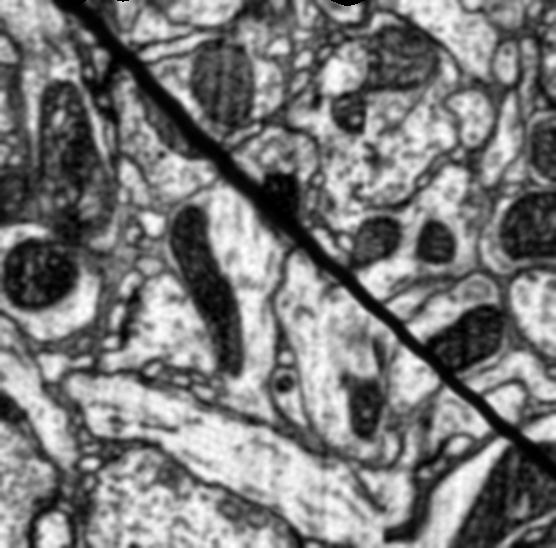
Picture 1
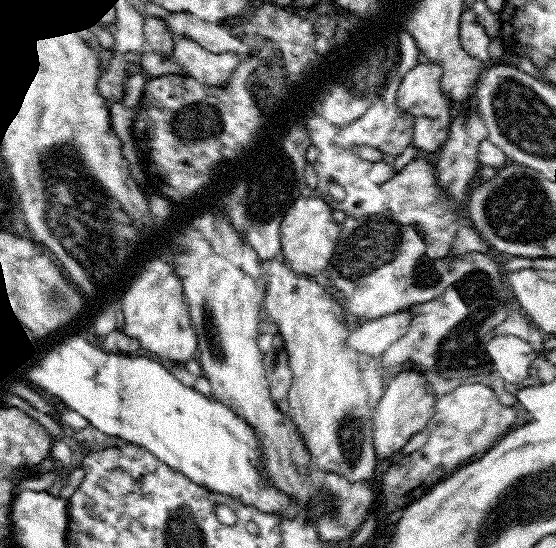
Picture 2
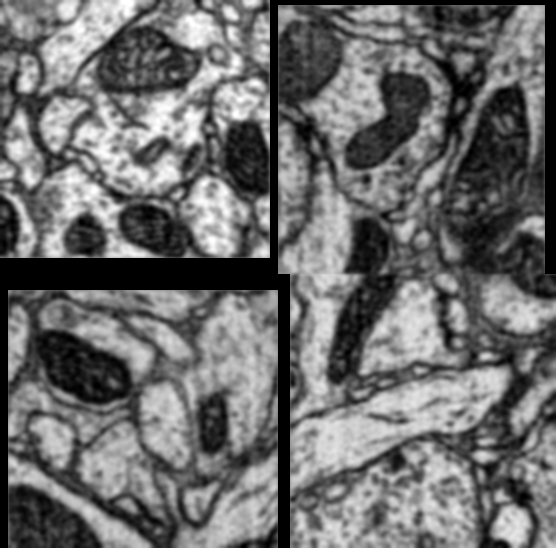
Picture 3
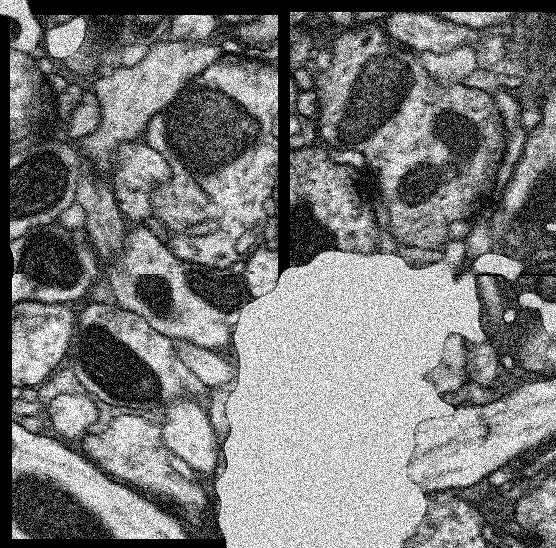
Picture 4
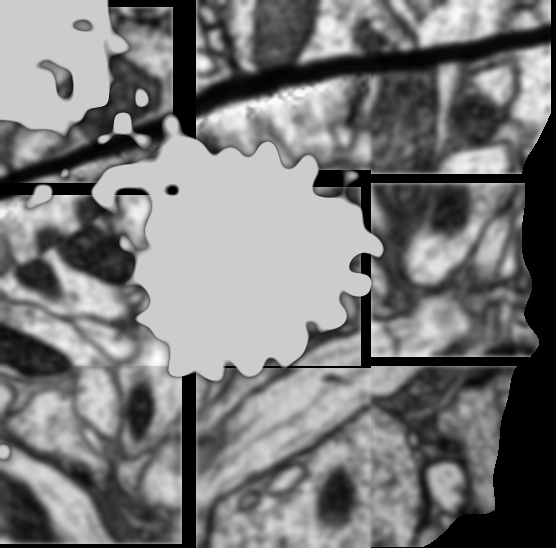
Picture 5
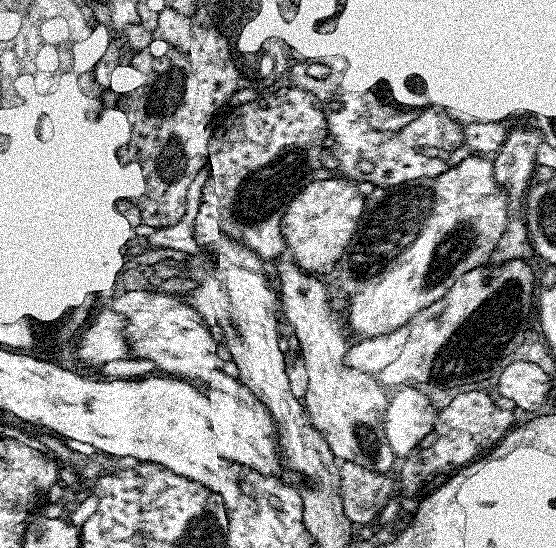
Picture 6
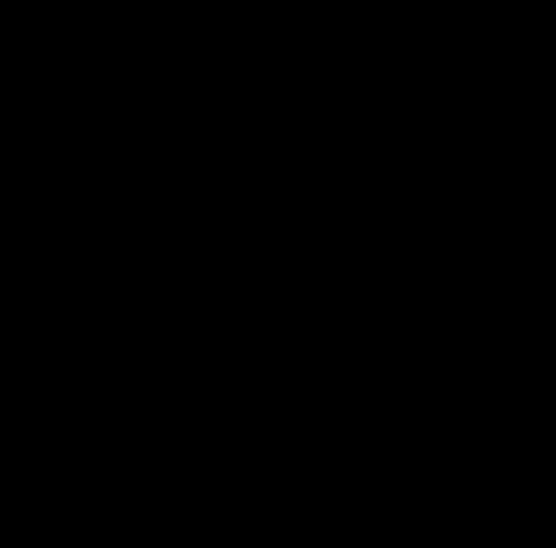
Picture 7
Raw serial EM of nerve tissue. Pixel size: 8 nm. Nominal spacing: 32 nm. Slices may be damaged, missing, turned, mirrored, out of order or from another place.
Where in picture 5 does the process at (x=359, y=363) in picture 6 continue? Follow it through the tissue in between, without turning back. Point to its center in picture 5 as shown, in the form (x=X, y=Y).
(x=115, y=345)

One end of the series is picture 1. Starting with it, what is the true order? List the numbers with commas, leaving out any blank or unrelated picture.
1, 3, 5, 4, 2, 6

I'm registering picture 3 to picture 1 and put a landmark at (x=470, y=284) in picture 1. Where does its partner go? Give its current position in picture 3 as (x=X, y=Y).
(x=68, y=308)

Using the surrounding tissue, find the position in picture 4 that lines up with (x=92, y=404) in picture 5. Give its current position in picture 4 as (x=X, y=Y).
(x=183, y=436)

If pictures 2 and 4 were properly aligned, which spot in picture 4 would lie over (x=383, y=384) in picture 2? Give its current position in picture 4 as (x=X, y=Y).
(x=208, y=414)

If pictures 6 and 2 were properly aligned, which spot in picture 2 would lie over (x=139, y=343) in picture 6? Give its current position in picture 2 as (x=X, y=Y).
(x=132, y=316)

